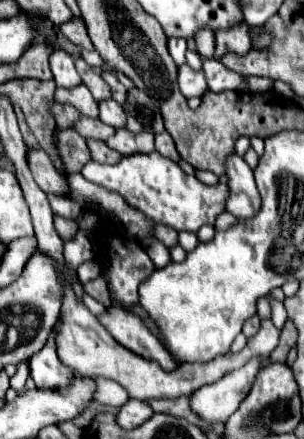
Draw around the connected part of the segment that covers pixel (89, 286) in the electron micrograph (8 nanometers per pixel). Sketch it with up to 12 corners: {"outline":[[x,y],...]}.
{"outline":[[102,277],[84,283],[84,291],[106,307],[110,305]]}

